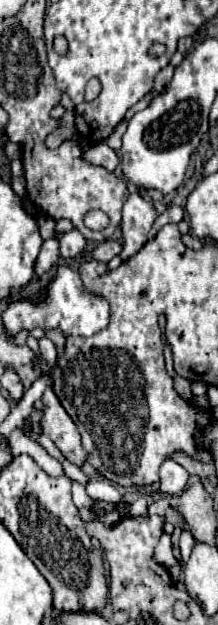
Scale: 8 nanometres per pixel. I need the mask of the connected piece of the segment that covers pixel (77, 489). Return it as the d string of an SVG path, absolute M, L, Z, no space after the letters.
M71 482L72 485L72 499L77 508L87 507L95 516L103 516L103 514L107 514L105 510L99 510L99 508L95 508L95 500L93 498L89 498L89 494L85 492L85 486L83 484L79 484L79 482Z

